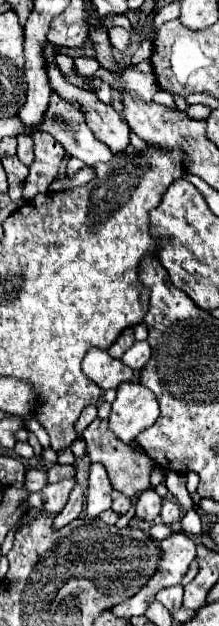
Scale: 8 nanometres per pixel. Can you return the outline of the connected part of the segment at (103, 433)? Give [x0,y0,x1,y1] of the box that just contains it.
[83,419,153,499]

